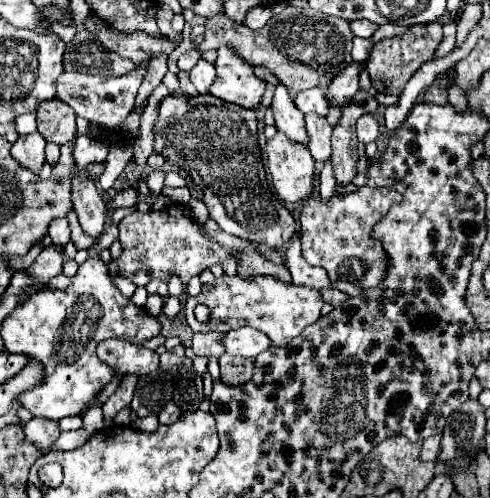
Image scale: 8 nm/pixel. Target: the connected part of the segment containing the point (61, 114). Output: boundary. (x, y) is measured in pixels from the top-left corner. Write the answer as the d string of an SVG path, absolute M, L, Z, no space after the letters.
M53 98L49 102L39 104L37 108L37 126L39 134L53 144L65 144L75 138L75 112L71 106Z

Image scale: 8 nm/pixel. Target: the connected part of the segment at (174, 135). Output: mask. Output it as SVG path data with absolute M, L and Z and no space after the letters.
M211 94L187 98L167 96L155 124L155 152L181 168L205 192L209 216L221 230L255 244L281 248L295 234L291 212L273 196L257 144L255 110L245 110Z

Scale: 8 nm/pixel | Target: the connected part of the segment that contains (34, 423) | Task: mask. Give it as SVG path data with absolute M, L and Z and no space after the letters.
M33 418L25 424L25 436L29 442L35 442L35 446L39 448L49 448L57 438L59 438L61 430L57 422L51 422L47 418Z

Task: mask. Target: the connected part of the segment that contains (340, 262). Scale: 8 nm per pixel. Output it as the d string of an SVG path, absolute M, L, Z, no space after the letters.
M363 186L353 194L333 196L329 202L321 202L317 196L309 198L299 214L299 232L303 242L303 258L327 270L331 286L347 296L359 296L365 288L375 288L383 280L387 268L387 254L371 240L373 226L389 212L393 204L399 204L403 196L393 188L369 188Z

